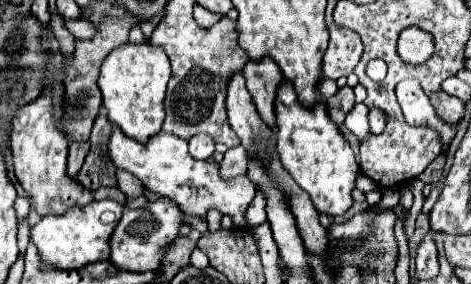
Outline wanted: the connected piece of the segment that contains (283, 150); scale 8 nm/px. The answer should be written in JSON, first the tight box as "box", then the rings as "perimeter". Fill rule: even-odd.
{"box":[276,84,360,216],"perimeter":[[[280,84],[276,96],[276,122],[278,122],[278,156],[290,176],[298,182],[302,190],[310,194],[312,204],[318,212],[332,216],[342,216],[352,206],[352,190],[360,168],[356,164],[354,152],[346,138],[338,132],[338,126],[328,118],[326,106],[316,104],[314,108],[304,108],[296,100],[296,92],[290,84]]]}

